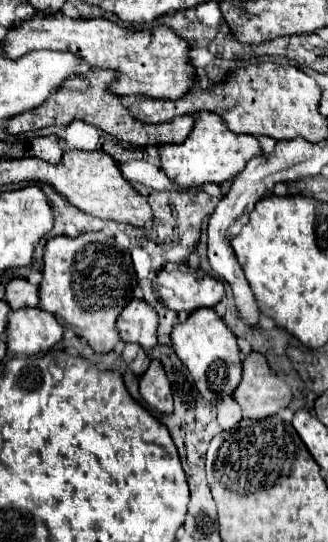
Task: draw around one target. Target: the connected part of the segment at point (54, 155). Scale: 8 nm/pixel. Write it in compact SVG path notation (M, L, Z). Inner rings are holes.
M38 136L38 138L32 138L30 148L26 148L26 146L28 144L24 144L24 156L34 156L34 158L46 160L50 164L58 164L60 158L62 158L60 140L56 136Z

